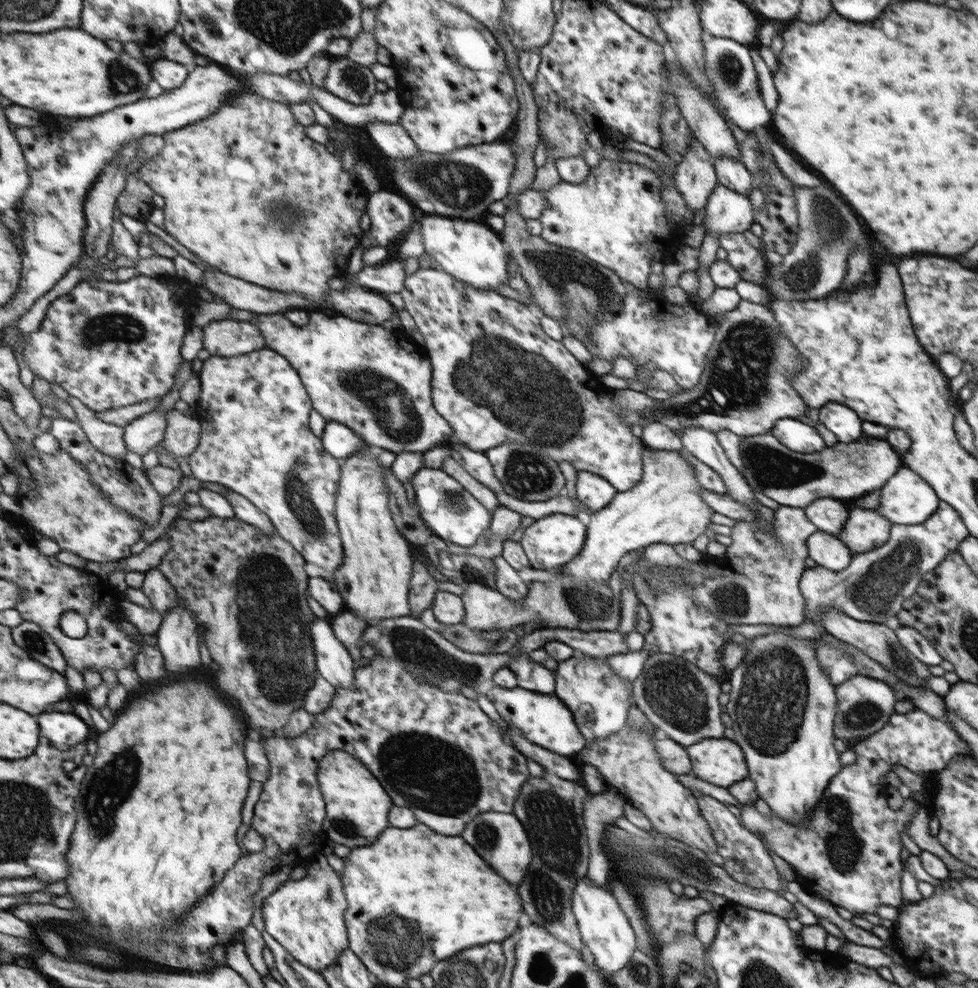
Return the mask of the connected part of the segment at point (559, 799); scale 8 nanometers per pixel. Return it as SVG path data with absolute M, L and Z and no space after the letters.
M549 772L539 778L530 777L526 780L526 788L521 789L514 803L514 814L530 838L533 854L526 870L528 878L520 884L522 900L526 900L526 914L532 923L546 927L558 939L578 949L582 959L593 965L595 960L580 938L580 926L573 913L574 887L586 874L590 860L584 826L584 802L590 793L583 783L570 782Z

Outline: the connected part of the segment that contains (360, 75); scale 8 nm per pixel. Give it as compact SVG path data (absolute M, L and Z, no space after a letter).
M347 57L334 58L332 67L330 67L330 73L325 81L325 89L330 93L344 98L346 102L352 104L368 104L368 101L372 99L372 95L376 94L376 86L378 82L375 80L373 73L369 70L368 66L358 64L351 61Z

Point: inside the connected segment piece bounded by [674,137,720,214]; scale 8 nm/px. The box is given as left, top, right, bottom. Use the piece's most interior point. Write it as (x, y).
(695, 179)

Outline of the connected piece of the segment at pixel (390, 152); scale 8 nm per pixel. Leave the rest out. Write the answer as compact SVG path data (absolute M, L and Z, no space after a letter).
M372 122L365 127L378 145L380 151L392 159L412 159L419 154L419 149L410 138L406 129L399 124Z

